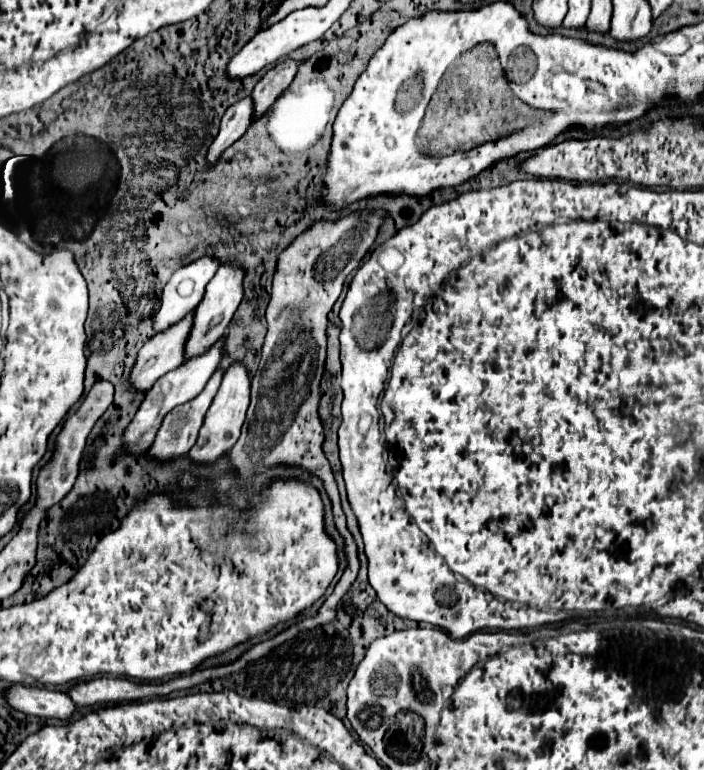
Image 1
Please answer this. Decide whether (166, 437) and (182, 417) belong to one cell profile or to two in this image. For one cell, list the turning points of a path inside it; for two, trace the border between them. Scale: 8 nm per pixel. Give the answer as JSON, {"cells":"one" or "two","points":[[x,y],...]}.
{"cells":"one","points":[[174,428]]}

